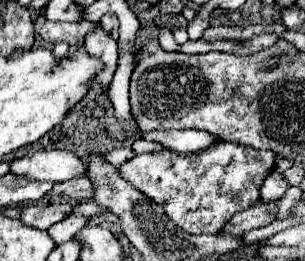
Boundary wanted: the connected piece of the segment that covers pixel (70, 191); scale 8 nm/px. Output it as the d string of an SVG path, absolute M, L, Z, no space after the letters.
M83 175L83 177L77 177L77 179L65 181L65 183L57 183L49 195L83 201L83 199L93 199L93 193L95 193L95 185L93 185L91 177Z

